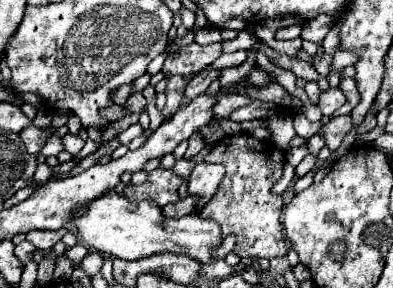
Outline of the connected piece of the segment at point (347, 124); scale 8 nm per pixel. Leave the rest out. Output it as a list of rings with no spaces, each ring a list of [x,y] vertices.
[[[351,114],[337,116],[337,118],[333,118],[331,122],[327,122],[327,124],[321,128],[321,132],[323,132],[323,136],[325,136],[325,142],[327,142],[327,148],[331,150],[331,154],[337,152],[337,148],[339,148],[341,142],[343,142],[343,138],[345,138],[353,128],[355,128],[355,126],[353,126]]]

